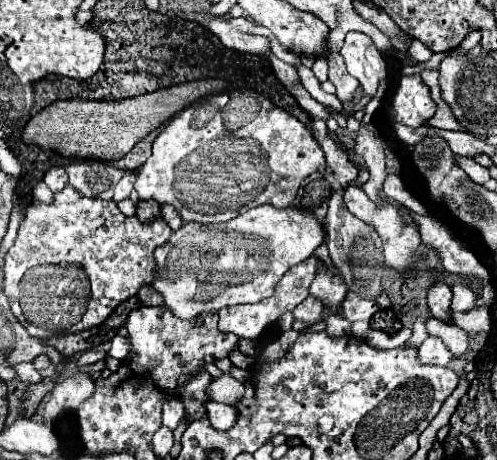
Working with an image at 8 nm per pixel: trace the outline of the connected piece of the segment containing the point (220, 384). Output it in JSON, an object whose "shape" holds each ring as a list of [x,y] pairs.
{"shape":[[[224,373],[210,381],[206,395],[208,395],[208,399],[212,399],[216,403],[236,405],[236,401],[242,399],[242,389],[244,389],[244,385],[240,381],[236,381],[232,375]]]}

